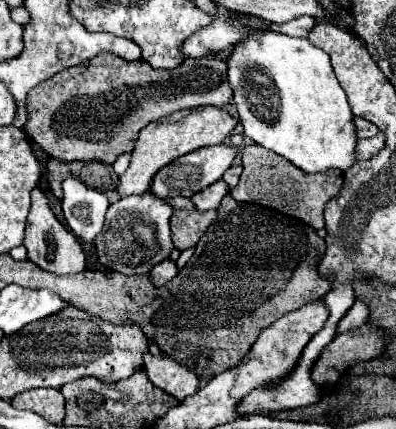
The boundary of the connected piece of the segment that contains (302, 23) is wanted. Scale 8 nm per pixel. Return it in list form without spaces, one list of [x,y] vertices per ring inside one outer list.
[[[297,17],[293,21],[287,21],[287,23],[269,23],[269,31],[275,31],[275,33],[285,33],[289,37],[307,37],[311,27],[315,25],[315,19],[313,17]]]

